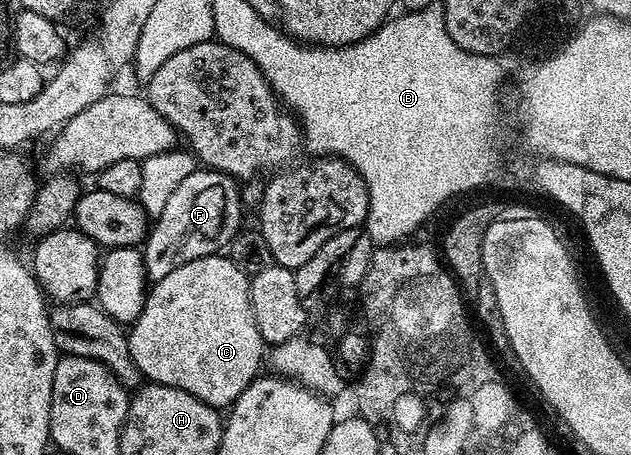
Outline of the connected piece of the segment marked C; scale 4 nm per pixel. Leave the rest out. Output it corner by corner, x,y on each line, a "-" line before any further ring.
222,253
188,261
157,280
149,288
144,309
129,328
128,338
132,361
147,380
184,389
209,407
229,408
264,367
264,344
250,304
250,280

